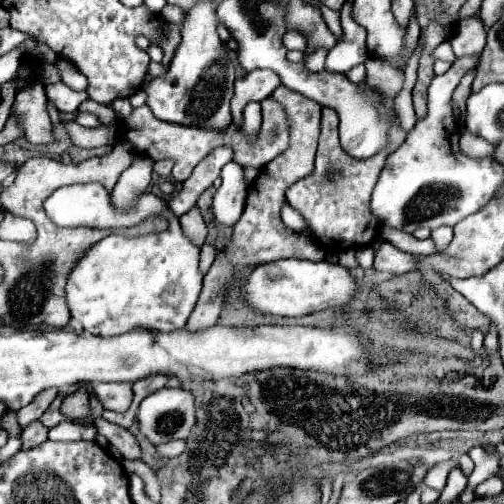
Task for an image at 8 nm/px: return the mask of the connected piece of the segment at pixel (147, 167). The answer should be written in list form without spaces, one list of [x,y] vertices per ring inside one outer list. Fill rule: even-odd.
[[[139,155],[129,169],[123,171],[115,189],[111,191],[111,201],[117,209],[133,209],[137,197],[149,189],[151,173],[153,173],[153,159]]]

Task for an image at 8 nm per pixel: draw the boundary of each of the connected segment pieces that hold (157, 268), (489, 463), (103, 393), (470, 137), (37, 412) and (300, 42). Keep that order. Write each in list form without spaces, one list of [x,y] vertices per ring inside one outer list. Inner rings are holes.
[[[173,213],[163,217],[169,221],[167,231],[145,237],[111,233],[75,261],[67,275],[65,299],[71,317],[81,323],[83,331],[115,337],[133,329],[171,333],[185,327],[203,281],[197,269],[199,247],[183,235]]]
[[[476,446],[469,451],[469,456],[473,460],[475,467],[468,477],[467,489],[474,490],[485,479],[491,475],[498,474],[500,468],[498,455],[487,455],[483,453],[481,446]]]
[[[97,383],[95,393],[105,409],[125,413],[133,401],[133,383]]]
[[[467,129],[461,133],[461,149],[469,153],[469,157],[491,157],[493,155],[493,145]]]
[[[47,389],[47,391],[43,391],[43,393],[39,393],[27,407],[19,409],[19,411],[17,411],[19,425],[21,425],[21,427],[27,427],[27,423],[37,421],[37,419],[43,415],[43,411],[51,405],[51,401],[57,397],[57,393],[59,393],[59,389]]]
[[[287,31],[283,41],[285,41],[287,49],[297,49],[297,51],[305,51],[307,49],[307,37],[301,31]]]

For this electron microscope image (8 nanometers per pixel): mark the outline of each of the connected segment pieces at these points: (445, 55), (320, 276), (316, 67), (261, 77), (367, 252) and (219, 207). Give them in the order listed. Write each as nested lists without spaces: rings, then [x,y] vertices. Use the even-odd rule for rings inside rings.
[[[443,41],[435,51],[433,51],[433,55],[431,55],[435,61],[437,59],[445,59],[445,61],[449,61],[449,63],[453,63],[455,61],[455,55],[453,55],[453,51],[451,51],[451,45],[449,45],[449,41]]]
[[[279,259],[253,267],[239,289],[243,301],[253,311],[273,317],[303,317],[349,303],[355,295],[355,281],[341,265],[331,265],[327,261],[313,263],[307,259]]]
[[[319,47],[319,49],[307,59],[305,67],[307,67],[309,71],[323,71],[323,69],[325,69],[325,57],[327,57],[327,49]]]
[[[259,69],[259,71],[251,71],[245,77],[235,81],[235,97],[231,101],[231,115],[233,115],[233,123],[241,123],[241,111],[249,101],[263,101],[267,99],[277,87],[281,85],[281,79],[277,77],[277,73],[267,71],[267,69]]]
[[[361,247],[357,249],[357,261],[363,269],[369,269],[373,265],[373,249],[371,247]]]
[[[227,163],[221,169],[221,179],[223,183],[213,197],[211,209],[217,223],[233,227],[243,213],[243,205],[247,197],[247,185],[243,181],[243,167],[237,163]]]

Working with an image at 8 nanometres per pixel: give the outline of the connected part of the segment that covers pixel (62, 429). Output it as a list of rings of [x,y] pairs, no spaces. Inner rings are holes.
[[[61,421],[53,429],[49,429],[49,439],[53,441],[81,441],[81,439],[95,439],[97,429],[93,425],[79,425],[73,421]]]

